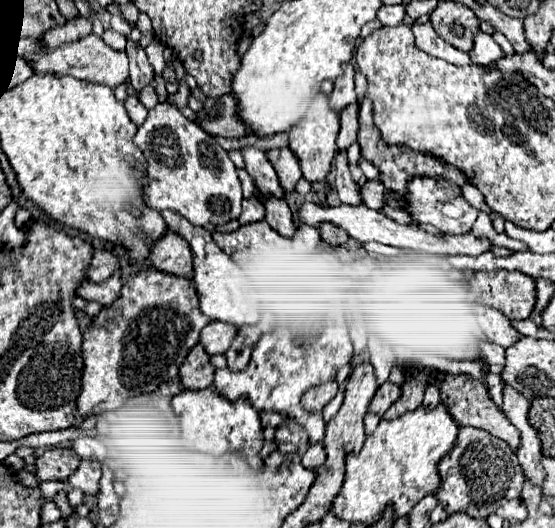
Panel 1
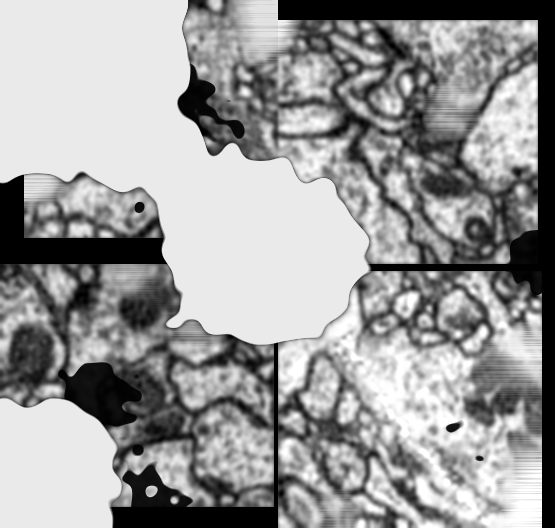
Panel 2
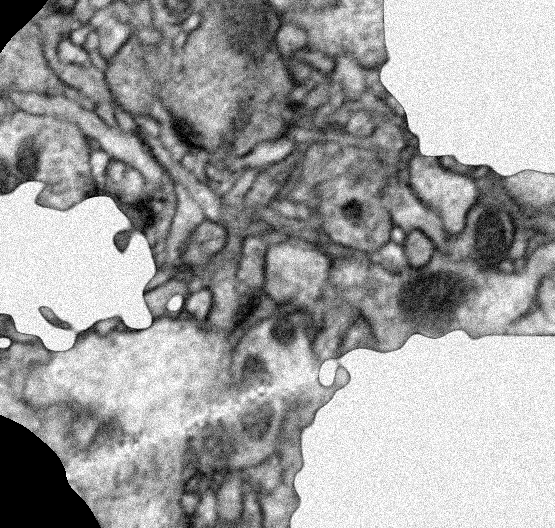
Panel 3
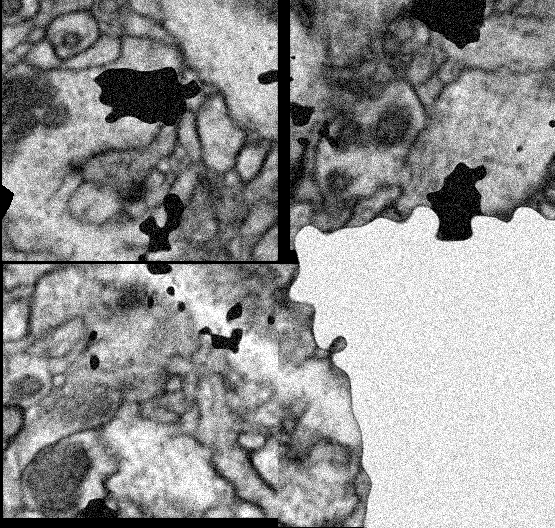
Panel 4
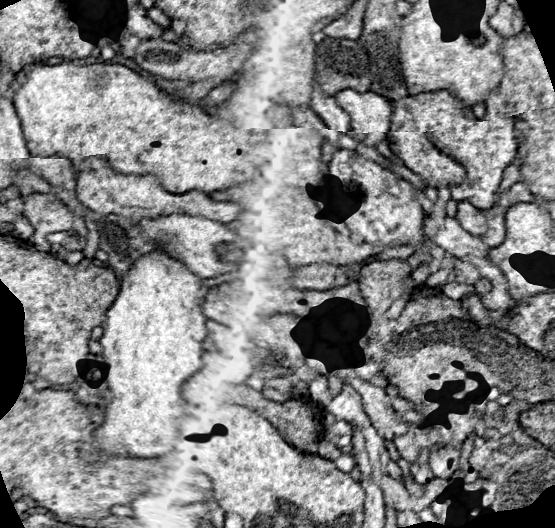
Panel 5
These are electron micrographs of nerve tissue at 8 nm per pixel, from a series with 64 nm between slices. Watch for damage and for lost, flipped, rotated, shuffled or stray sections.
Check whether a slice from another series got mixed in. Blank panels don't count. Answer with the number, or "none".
none

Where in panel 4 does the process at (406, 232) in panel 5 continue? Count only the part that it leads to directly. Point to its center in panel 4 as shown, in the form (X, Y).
(284, 335)

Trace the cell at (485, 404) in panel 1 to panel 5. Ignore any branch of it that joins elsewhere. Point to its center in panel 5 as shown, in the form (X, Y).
(434, 351)

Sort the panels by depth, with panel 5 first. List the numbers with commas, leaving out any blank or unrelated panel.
5, 2, 3, 4, 1

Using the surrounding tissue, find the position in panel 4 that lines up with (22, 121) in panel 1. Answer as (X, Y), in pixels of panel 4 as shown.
(550, 112)

